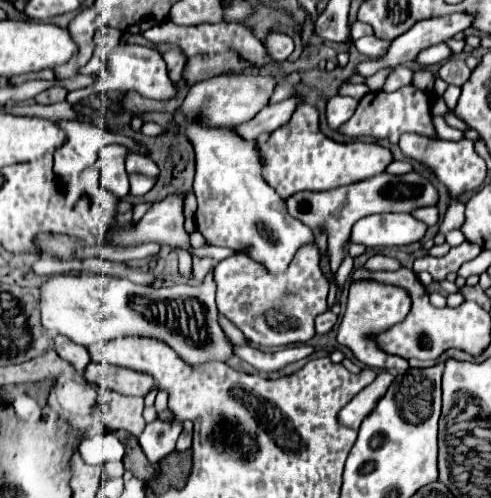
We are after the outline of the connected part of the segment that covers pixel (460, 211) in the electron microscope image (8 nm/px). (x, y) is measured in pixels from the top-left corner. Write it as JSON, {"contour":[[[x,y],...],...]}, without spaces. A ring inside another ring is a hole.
{"contour":[[[452,199],[446,215],[444,215],[444,221],[440,223],[440,233],[448,233],[452,229],[460,229],[460,225],[464,223],[464,205],[458,203],[456,199]]]}

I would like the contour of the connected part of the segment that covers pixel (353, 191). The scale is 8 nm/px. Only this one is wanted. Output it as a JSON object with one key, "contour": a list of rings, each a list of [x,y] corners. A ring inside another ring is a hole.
{"contour":[[[416,171],[406,173],[406,175],[380,173],[376,177],[368,177],[364,181],[358,181],[356,185],[336,187],[336,189],[328,189],[328,191],[320,191],[320,193],[314,193],[314,191],[296,193],[286,201],[288,213],[294,219],[298,217],[304,225],[312,230],[322,229],[328,233],[332,273],[338,271],[338,267],[346,255],[350,229],[358,219],[362,219],[366,215],[374,215],[374,213],[412,213],[414,209],[420,209],[426,205],[436,205],[436,203],[438,203],[436,187],[424,175],[420,175]]]}

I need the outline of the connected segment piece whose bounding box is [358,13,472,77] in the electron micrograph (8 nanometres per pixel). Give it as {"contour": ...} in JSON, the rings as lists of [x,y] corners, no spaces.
{"contour":[[[452,13],[452,15],[442,15],[442,17],[432,17],[416,23],[408,33],[402,33],[392,41],[388,53],[378,59],[378,61],[366,61],[358,65],[360,75],[372,75],[372,71],[380,71],[384,67],[396,67],[400,63],[408,63],[414,59],[414,55],[420,49],[426,49],[430,45],[442,43],[456,33],[462,33],[472,25],[472,15],[470,13]]]}

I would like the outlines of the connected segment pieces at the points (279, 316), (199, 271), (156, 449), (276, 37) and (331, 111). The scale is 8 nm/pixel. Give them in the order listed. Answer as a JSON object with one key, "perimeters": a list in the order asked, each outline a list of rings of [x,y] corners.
{"perimeters":[[[[316,243],[302,245],[286,273],[272,275],[262,263],[238,253],[220,261],[214,269],[216,279],[216,307],[226,315],[248,341],[264,347],[280,347],[292,343],[306,343],[314,337],[314,317],[326,311],[326,297],[330,283],[322,275],[318,261],[320,249]]],[[[203,257],[192,258],[192,273],[194,279],[204,279],[204,273],[208,273],[208,269],[212,267],[212,259]]],[[[170,409],[156,415],[152,423],[146,423],[144,431],[138,435],[138,443],[150,463],[158,463],[162,457],[174,451],[176,439],[182,431],[182,421],[174,419]]],[[[272,33],[268,37],[266,45],[268,45],[268,51],[272,53],[272,57],[276,61],[286,61],[292,55],[292,51],[294,51],[292,37],[290,35],[284,35],[284,33]]],[[[332,97],[328,101],[328,109],[326,109],[326,117],[328,117],[328,123],[332,129],[338,129],[342,123],[346,123],[354,111],[356,111],[356,105],[358,101],[354,97]]]]}

